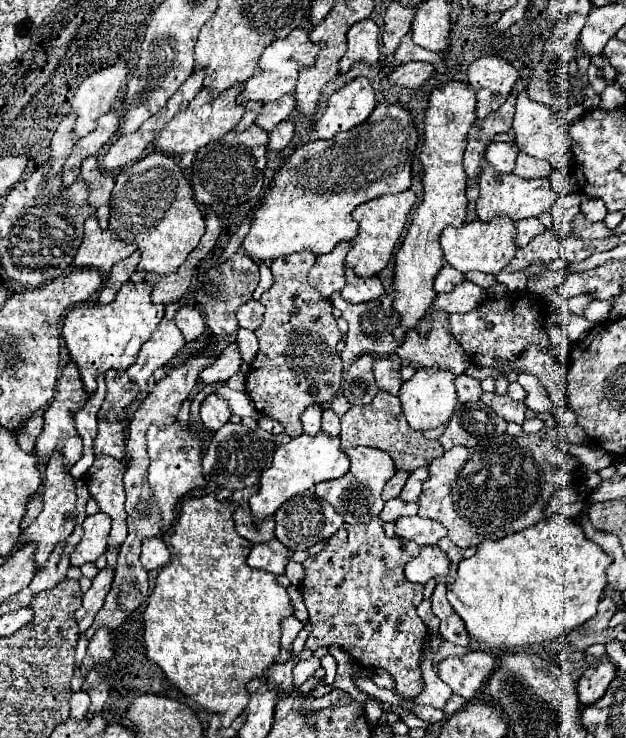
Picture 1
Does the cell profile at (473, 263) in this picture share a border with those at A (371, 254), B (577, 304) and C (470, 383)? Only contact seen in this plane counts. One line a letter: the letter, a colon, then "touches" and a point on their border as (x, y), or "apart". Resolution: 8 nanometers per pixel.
A: apart
B: apart
C: apart

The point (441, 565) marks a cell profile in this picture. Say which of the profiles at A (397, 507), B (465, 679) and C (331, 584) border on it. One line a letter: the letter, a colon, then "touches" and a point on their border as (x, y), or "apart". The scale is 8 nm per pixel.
A: apart
B: apart
C: touches (404, 569)

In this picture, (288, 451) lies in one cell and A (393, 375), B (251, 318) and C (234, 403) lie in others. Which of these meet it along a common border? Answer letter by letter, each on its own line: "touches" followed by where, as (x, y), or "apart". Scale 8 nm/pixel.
A: apart
B: apart
C: apart

